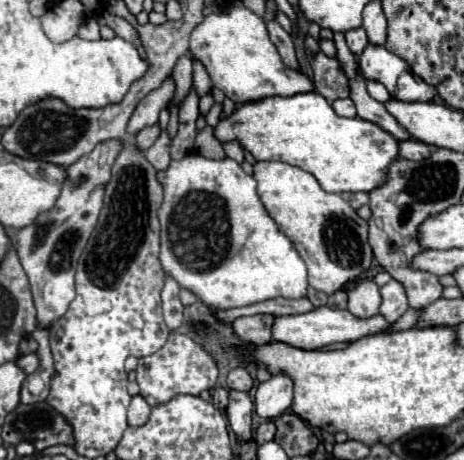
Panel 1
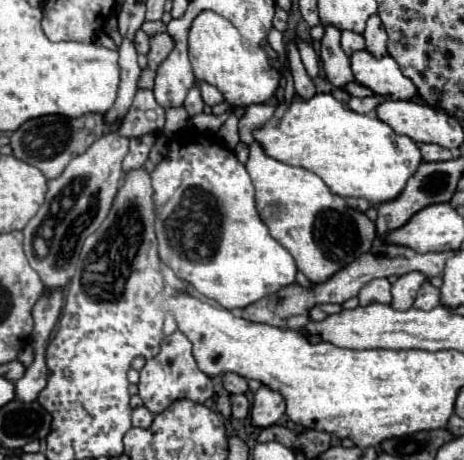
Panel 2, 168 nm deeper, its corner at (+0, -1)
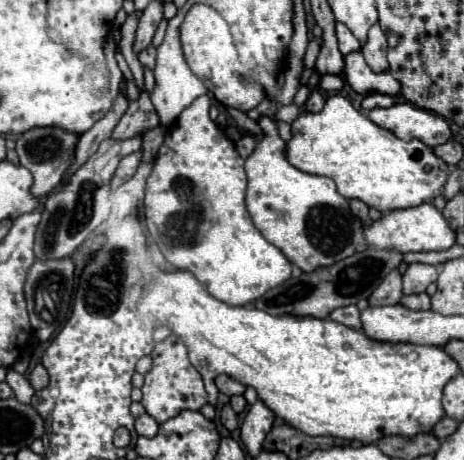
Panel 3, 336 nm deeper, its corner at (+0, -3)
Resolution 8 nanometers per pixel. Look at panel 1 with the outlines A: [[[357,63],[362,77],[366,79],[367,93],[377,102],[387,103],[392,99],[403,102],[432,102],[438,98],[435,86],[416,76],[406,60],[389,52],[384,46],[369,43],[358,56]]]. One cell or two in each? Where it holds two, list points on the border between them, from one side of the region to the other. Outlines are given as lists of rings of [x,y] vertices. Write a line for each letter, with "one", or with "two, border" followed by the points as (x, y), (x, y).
A: two, border (366, 79), (378, 81), (392, 98)

